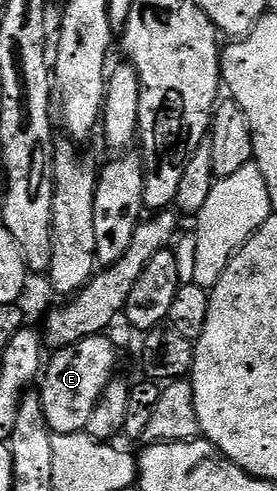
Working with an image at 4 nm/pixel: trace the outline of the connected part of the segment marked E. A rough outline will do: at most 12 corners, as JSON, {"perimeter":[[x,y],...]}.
{"perimeter":[[107,335],[56,349],[39,402],[52,434],[81,433],[119,353]]}

